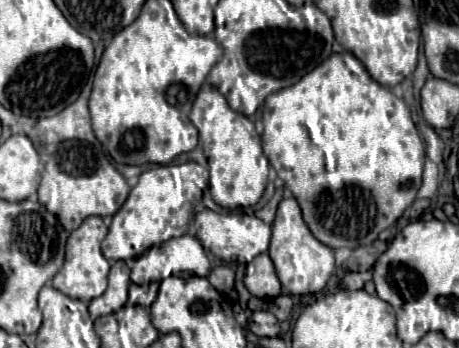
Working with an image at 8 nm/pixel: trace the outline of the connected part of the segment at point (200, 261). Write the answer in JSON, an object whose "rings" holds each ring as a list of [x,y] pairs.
{"rings":[[[191,235],[169,239],[161,245],[151,247],[141,257],[133,259],[130,267],[131,282],[137,285],[151,283],[151,281],[162,281],[171,275],[181,275],[181,277],[189,277],[189,275],[207,277],[209,275],[209,259],[205,255],[205,249],[201,247],[199,239],[191,237]]]}

